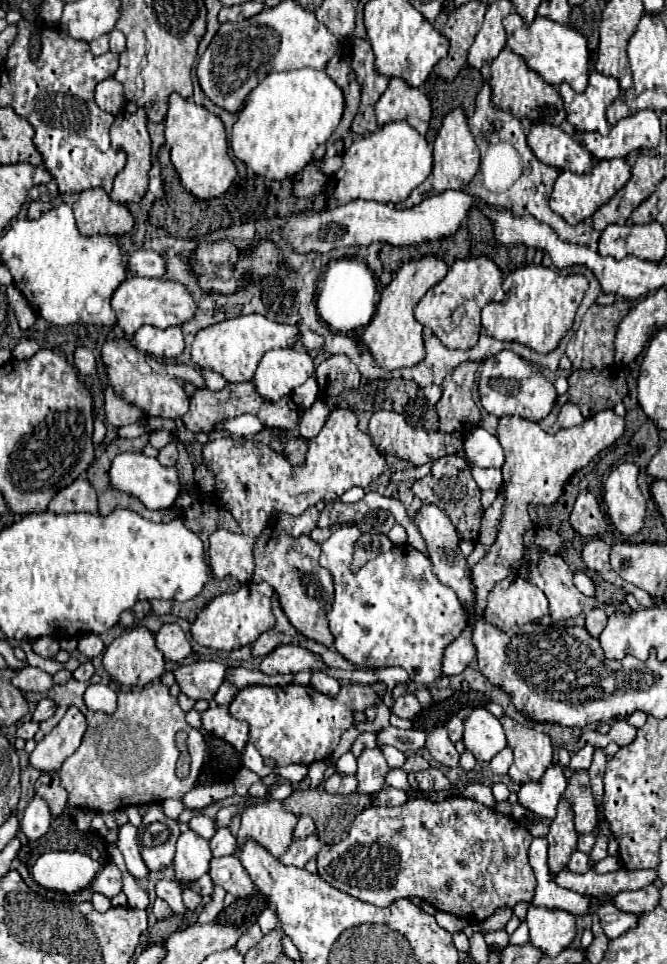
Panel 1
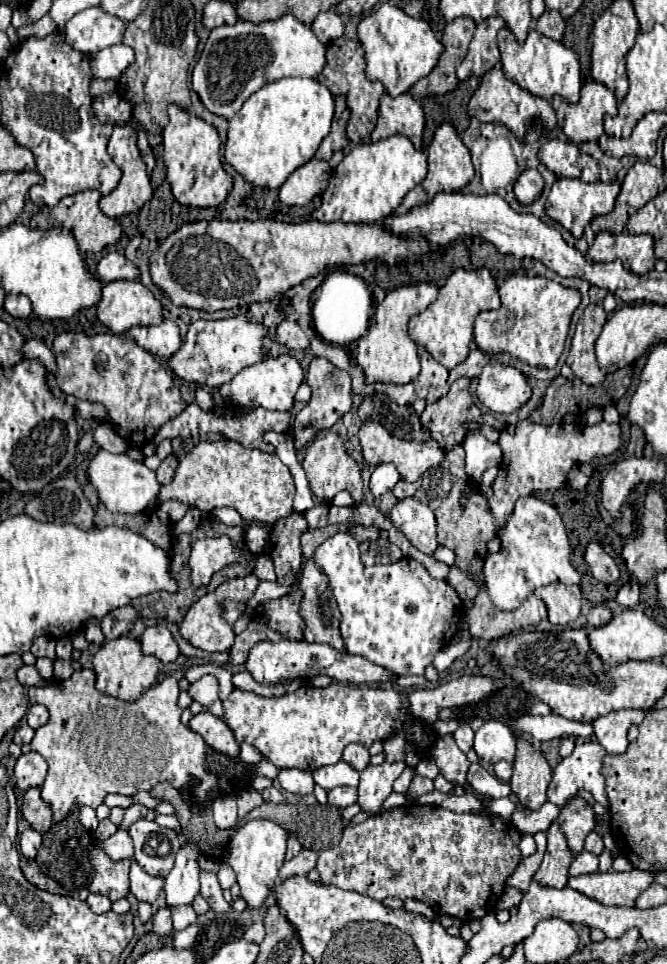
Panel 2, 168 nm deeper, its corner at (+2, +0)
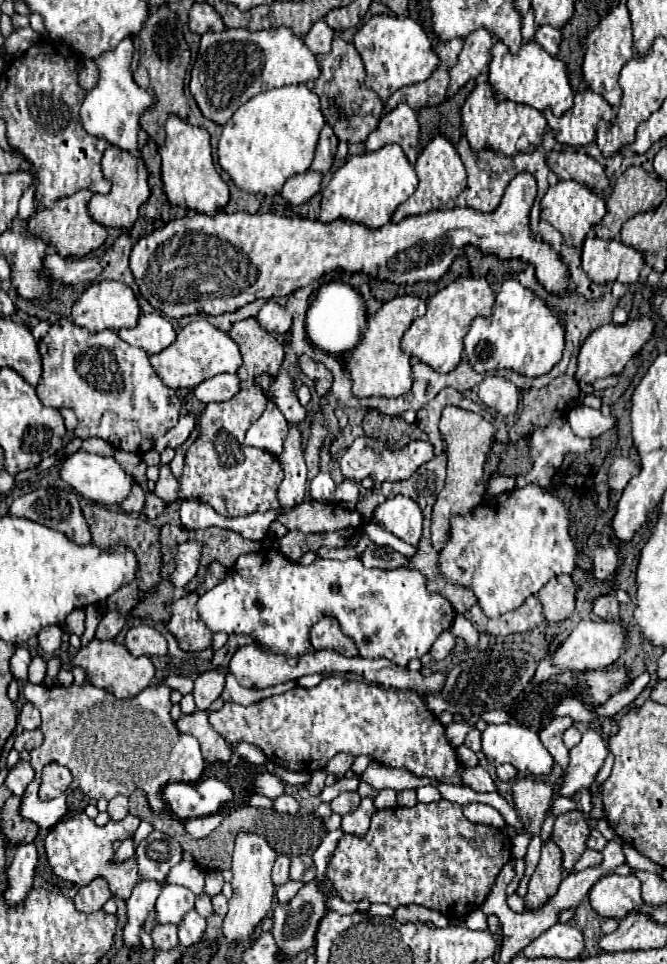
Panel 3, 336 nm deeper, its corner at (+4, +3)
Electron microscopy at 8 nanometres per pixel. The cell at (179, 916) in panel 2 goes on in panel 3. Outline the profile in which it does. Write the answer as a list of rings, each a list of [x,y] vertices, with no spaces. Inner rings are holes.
[[[194,909],[188,911],[182,917],[182,923],[178,923],[178,939],[180,939],[180,945],[190,947],[192,943],[198,943],[202,939],[204,927],[206,927],[206,919],[200,917]]]

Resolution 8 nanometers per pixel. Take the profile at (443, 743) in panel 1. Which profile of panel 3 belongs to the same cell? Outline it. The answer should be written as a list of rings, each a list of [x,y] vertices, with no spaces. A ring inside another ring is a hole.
[[[460,765],[458,775],[460,775],[462,785],[466,785],[474,791],[482,791],[482,793],[484,791],[496,791],[496,785],[494,785],[492,777],[482,767],[464,767],[464,765]]]

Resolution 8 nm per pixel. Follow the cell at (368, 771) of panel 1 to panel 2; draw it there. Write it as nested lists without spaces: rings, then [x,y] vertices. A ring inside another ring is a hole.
[[[406,762],[364,768],[360,772],[360,786],[358,786],[360,810],[366,814],[378,814],[382,802],[392,792],[392,782],[402,774],[404,768],[406,768]]]

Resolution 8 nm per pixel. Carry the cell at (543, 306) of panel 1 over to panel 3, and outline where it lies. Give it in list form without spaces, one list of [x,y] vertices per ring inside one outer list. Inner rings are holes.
[[[506,279],[496,295],[494,313],[490,317],[476,317],[464,337],[470,365],[478,373],[496,369],[514,369],[526,377],[548,373],[562,359],[564,349],[564,327],[558,315],[558,309],[550,307],[518,279]]]

